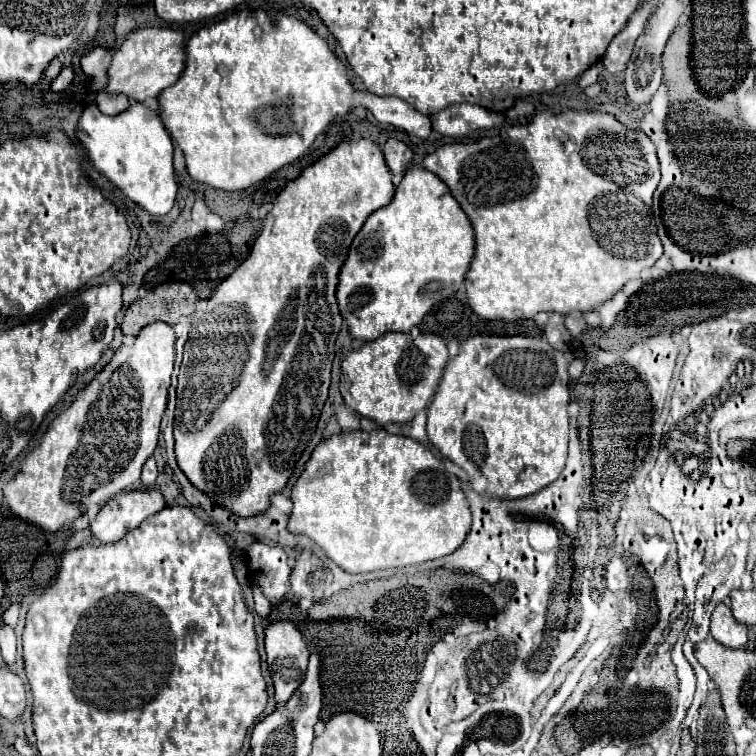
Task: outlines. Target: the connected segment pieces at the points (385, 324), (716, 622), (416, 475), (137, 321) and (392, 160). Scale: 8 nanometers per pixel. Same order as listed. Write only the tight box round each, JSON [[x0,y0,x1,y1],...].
[[337,167,475,343],[711,603,747,649],[287,429,471,573],[121,281,197,335],[383,139,413,175]]

